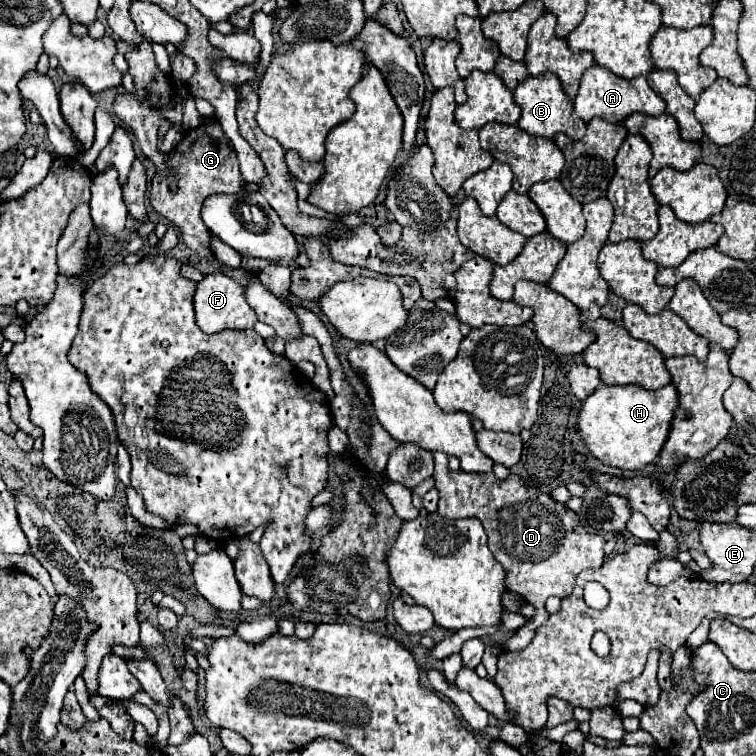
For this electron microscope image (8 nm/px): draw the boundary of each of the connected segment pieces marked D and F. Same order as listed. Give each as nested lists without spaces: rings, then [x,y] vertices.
[[[435,451],[433,457],[435,487],[441,497],[437,511],[449,519],[477,517],[489,537],[491,553],[507,571],[507,587],[527,597],[527,603],[535,605],[537,609],[531,623],[521,627],[503,645],[505,651],[517,651],[517,647],[525,647],[531,641],[533,631],[549,619],[545,601],[549,597],[565,599],[565,595],[571,595],[573,583],[583,569],[597,569],[603,565],[603,547],[607,541],[601,535],[585,533],[585,527],[579,523],[575,511],[527,485],[517,475],[509,475],[505,481],[501,481],[493,473],[477,475],[465,471],[449,471],[449,457],[445,453]]]
[[[223,273],[205,275],[203,281],[197,283],[193,303],[195,303],[197,325],[205,333],[219,333],[223,329],[253,329],[253,325],[257,323],[255,311],[247,305],[245,297],[243,297],[243,287]]]

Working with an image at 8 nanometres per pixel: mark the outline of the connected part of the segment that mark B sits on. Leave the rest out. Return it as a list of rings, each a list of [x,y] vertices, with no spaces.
[[[529,75],[523,83],[517,85],[513,95],[517,105],[521,107],[521,119],[517,125],[529,135],[541,135],[551,139],[557,133],[565,133],[575,141],[585,135],[587,123],[581,117],[577,117],[573,109],[573,101],[565,97],[565,91],[561,91],[561,81],[557,79],[557,75],[541,75],[541,77]]]

